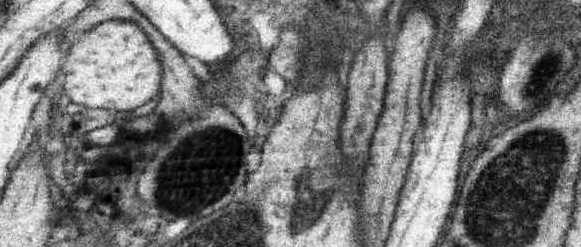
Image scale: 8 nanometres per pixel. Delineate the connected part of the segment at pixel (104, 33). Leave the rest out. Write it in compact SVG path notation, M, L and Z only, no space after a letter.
M109 20L71 44L62 80L67 99L89 109L135 111L162 93L163 62L149 34L129 20Z

